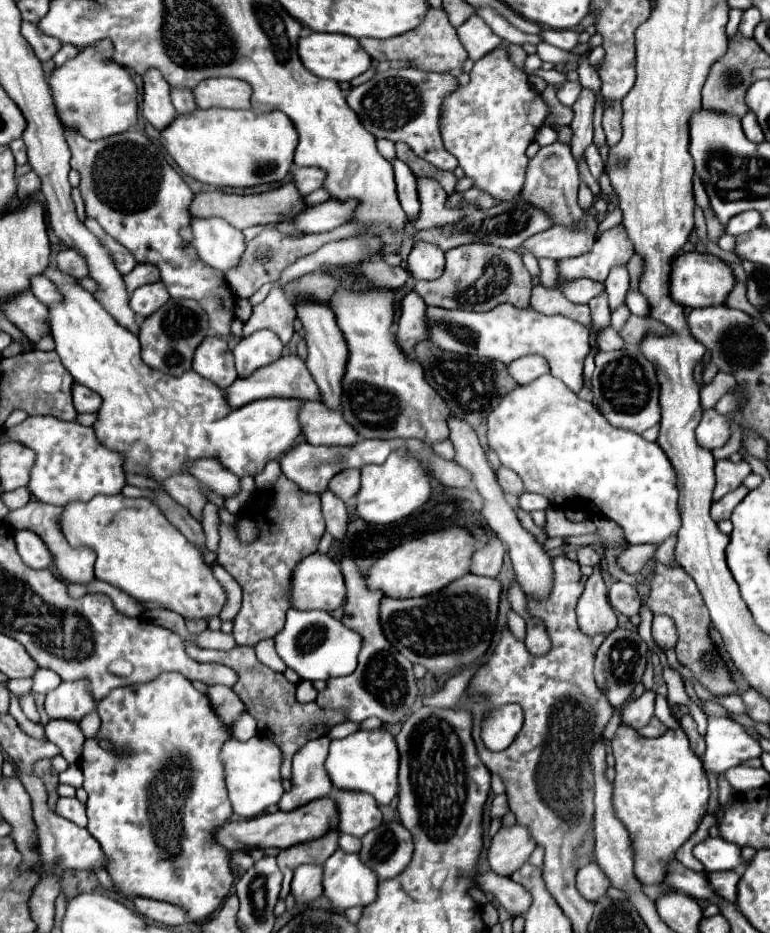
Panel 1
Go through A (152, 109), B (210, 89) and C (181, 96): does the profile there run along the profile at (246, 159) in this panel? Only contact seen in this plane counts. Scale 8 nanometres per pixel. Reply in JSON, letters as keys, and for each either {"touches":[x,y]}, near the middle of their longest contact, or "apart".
{"A":{"touches":[169,124]},"B":{"touches":[224,107]},"C":{"touches":[189,114]}}

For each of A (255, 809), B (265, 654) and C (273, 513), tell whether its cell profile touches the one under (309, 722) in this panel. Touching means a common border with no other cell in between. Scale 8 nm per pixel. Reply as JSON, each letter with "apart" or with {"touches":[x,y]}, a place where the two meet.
{"A":{"touches":[279,747]},"B":{"touches":[266,664]},"C":{"touches":[246,646]}}

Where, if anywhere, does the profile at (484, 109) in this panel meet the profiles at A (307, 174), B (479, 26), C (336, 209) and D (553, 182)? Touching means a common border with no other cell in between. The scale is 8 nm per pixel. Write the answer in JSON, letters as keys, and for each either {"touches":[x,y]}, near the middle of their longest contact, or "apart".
{"A":"apart","B":{"touches":[488,52]},"C":"apart","D":{"touches":[525,177]}}

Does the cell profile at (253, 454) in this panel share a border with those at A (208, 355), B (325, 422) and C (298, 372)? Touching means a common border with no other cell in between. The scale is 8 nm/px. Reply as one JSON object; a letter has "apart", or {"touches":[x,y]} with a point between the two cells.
{"A":"apart","B":{"touches":[298,420]},"C":{"touches":[267,398]}}

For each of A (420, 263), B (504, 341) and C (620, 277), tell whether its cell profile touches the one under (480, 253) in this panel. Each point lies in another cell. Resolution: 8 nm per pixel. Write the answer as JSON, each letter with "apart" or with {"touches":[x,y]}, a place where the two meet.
{"A":{"touches":[436,277]},"B":{"touches":[478,311]},"C":"apart"}

